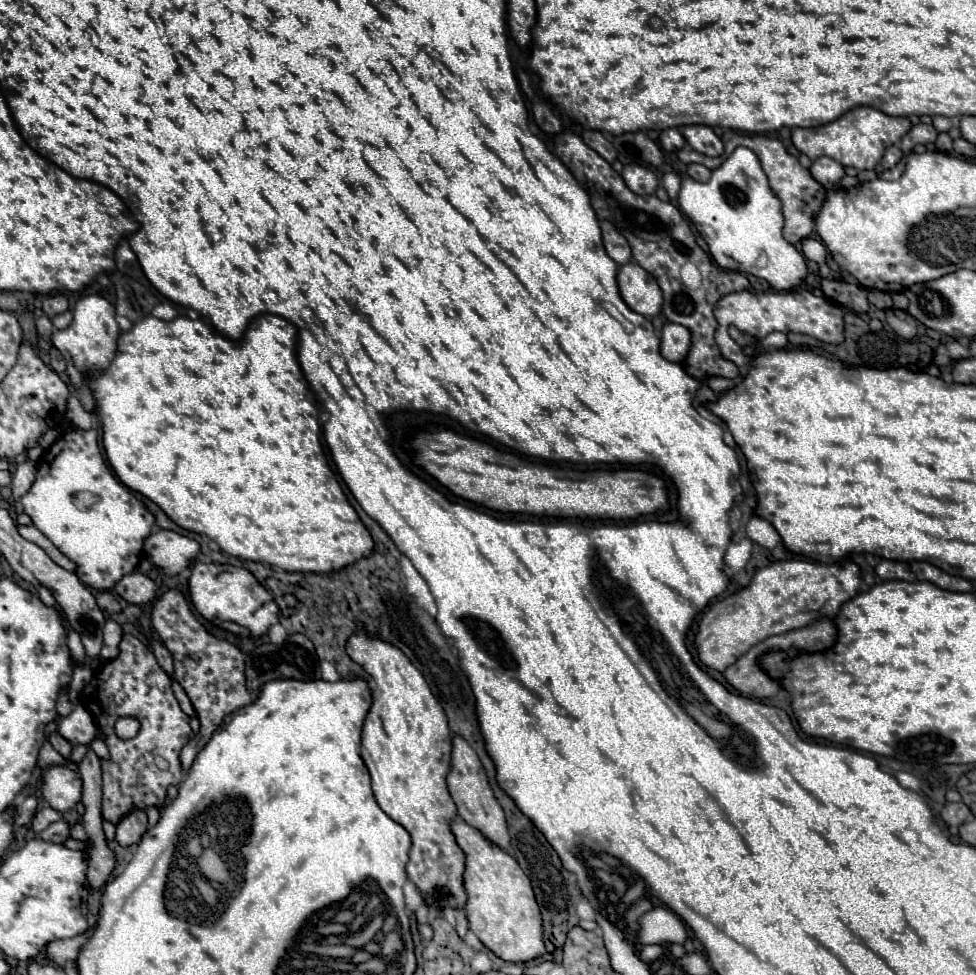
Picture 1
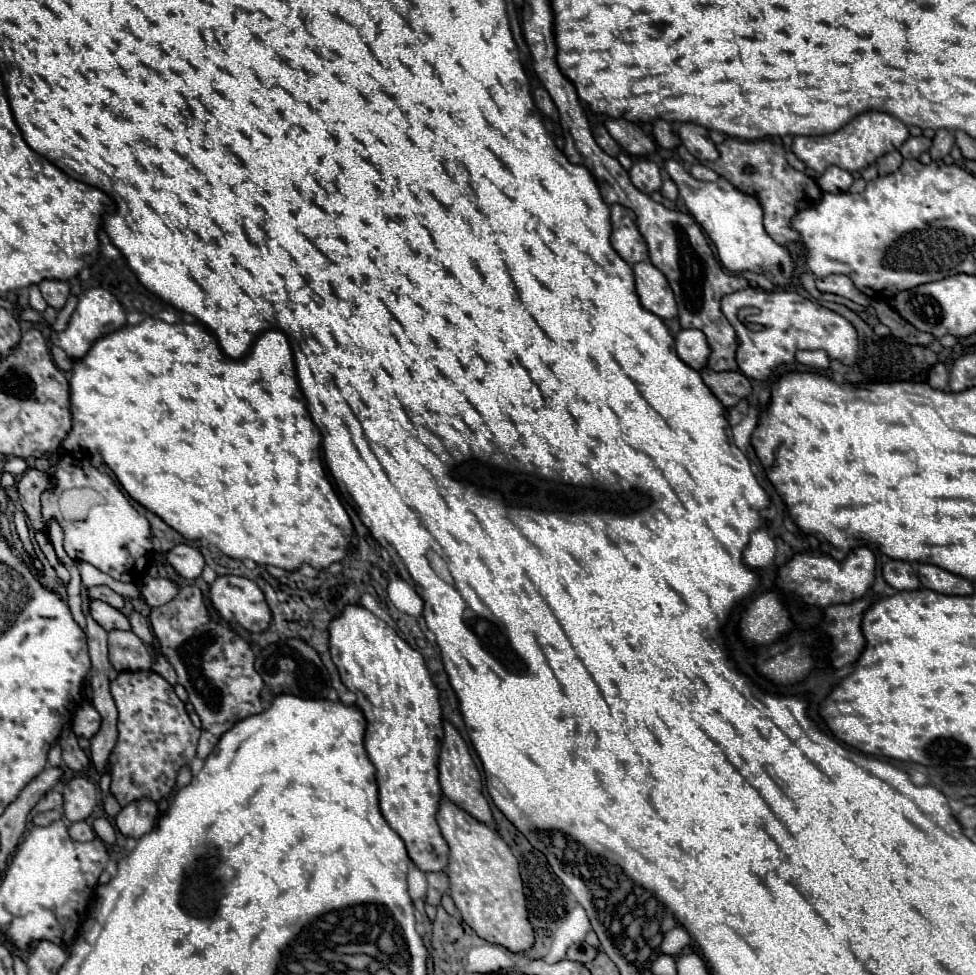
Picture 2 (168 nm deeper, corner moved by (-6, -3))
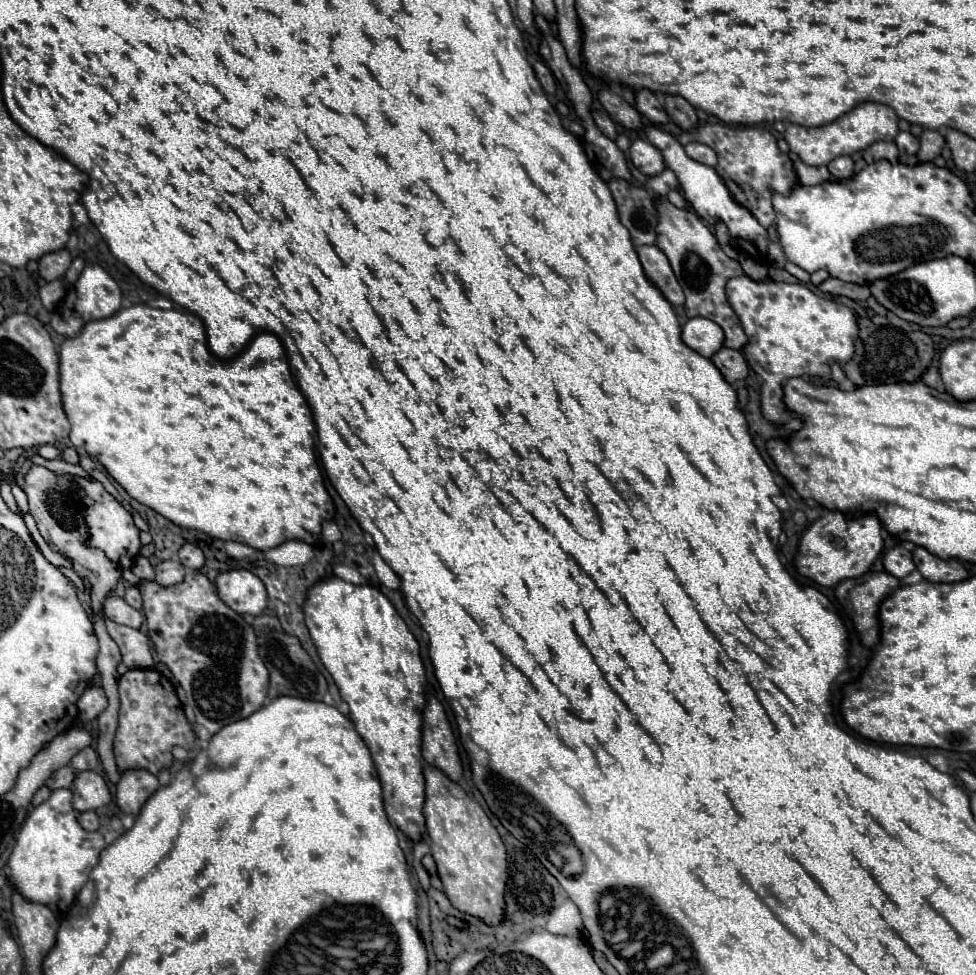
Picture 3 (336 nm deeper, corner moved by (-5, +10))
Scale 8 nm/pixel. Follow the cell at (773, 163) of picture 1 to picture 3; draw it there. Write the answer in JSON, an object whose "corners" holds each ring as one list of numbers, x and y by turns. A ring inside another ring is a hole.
{"corners":[[705,123,693,131,685,131,683,135,679,135,679,141,681,145,697,141,713,147,719,157,715,171,721,175,737,203,747,207,763,227,771,227,775,221,773,195,789,195,799,185,791,159,787,157,787,153,779,151,777,139,763,127,733,127,725,123]]}

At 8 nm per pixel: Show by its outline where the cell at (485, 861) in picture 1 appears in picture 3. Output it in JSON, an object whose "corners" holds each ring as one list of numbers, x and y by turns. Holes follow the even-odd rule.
{"corners":[[425,765,425,817,427,833,433,843,437,871,451,905,463,913,481,919,487,925,501,925,505,919,507,885,507,849,483,807,453,783,437,767]]}

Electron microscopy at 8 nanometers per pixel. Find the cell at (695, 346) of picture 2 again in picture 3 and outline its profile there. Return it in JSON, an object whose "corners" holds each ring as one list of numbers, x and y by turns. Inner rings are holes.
{"corners":[[693,317,683,325,681,339,703,357,711,357,723,345,723,329,705,317]]}

